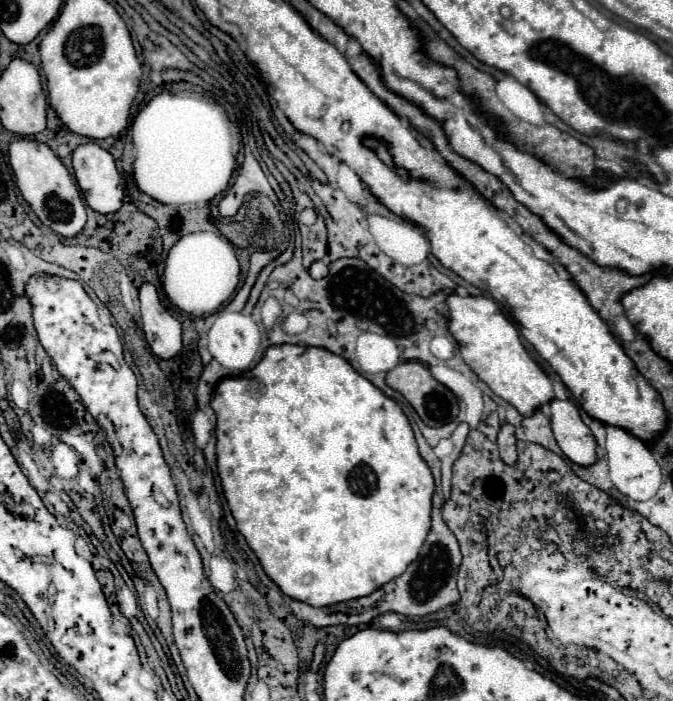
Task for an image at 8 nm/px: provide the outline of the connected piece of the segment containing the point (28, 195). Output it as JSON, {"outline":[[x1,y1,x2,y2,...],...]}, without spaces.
{"outline":[[17,140,9,146,9,162,15,172,17,188,25,202,33,208,37,218,59,236,65,238,77,236,87,222,85,204,77,184,69,176,63,162,51,152,51,148,47,144,33,140]]}

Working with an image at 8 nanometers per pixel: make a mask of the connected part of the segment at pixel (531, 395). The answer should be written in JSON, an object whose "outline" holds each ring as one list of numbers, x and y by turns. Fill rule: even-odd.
{"outline":[[449,294,445,300,449,310,449,332,457,340,459,354,465,364,503,400,513,404,523,416,529,416,541,404,553,400,553,386,545,372,531,360,519,340,519,332,499,306,487,296]]}

